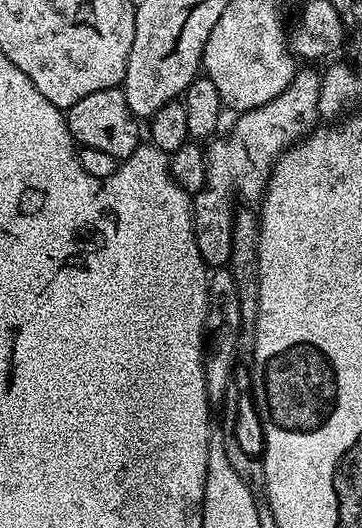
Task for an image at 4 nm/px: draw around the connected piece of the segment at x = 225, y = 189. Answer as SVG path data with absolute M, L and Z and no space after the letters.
M299 69L276 100L268 100L268 104L260 108L241 111L226 138L215 137L205 147L206 179L200 192L193 195L192 209L196 244L207 267L222 268L229 263L226 261L230 258L230 229L234 226L234 201L238 198L238 190L242 190L246 198L261 199L278 157L319 125L321 88L319 71Z

